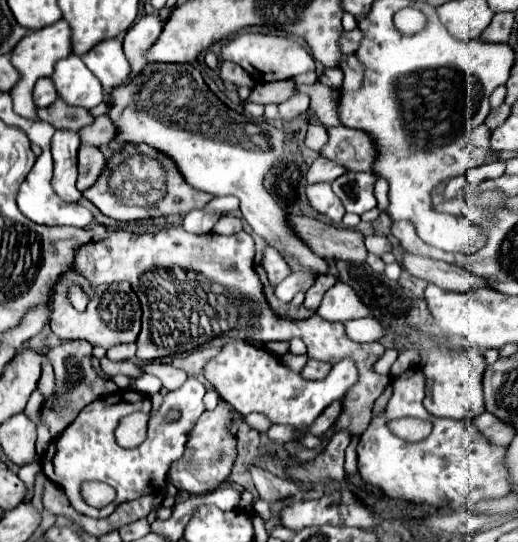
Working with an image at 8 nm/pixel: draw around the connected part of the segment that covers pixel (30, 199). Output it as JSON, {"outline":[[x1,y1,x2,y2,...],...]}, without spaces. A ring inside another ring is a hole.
{"outline":[[50,150,38,156,34,168,30,170,30,174,26,176,26,180,20,186,18,192,18,208,22,210,22,214,26,218,30,218,36,224,44,224,44,226,76,226,76,228,88,228,90,224,94,224,94,216,88,208,80,206,78,202,64,202,52,188,52,154]]}

